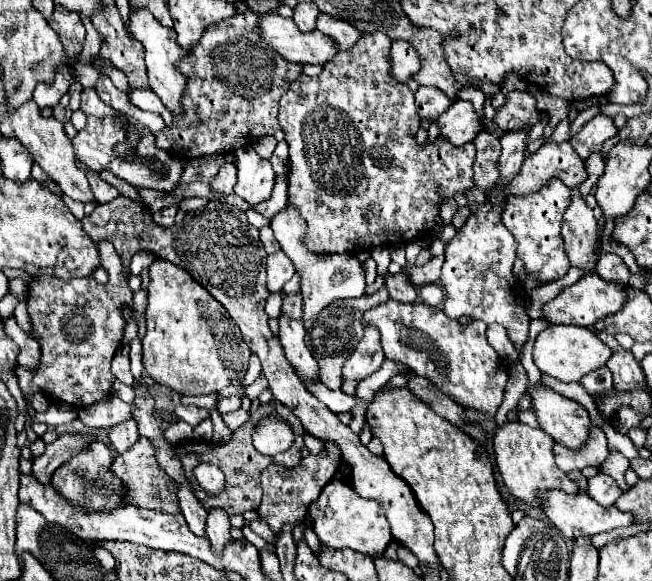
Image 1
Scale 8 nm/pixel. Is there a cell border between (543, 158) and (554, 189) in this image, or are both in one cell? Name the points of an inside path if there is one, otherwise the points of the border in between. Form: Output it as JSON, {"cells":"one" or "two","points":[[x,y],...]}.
{"cells":"two","points":[[505,196],[535,193],[551,178],[560,178],[572,189]]}

